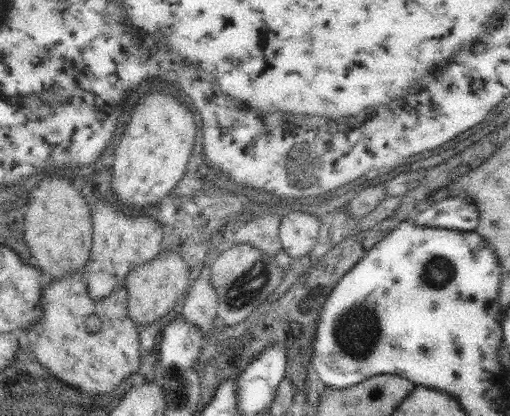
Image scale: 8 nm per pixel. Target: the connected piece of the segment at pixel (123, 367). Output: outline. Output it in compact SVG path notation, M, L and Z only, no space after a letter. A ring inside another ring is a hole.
M76 272L56 282L46 282L42 290L42 308L44 316L40 324L34 326L34 340L32 328L28 328L26 338L36 360L60 382L100 398L114 392L132 372L138 372L140 330L128 316L128 290L124 286L116 288L106 300L94 302L88 296L84 272ZM90 314L96 314L102 322L102 328L94 334L90 334L84 324Z

